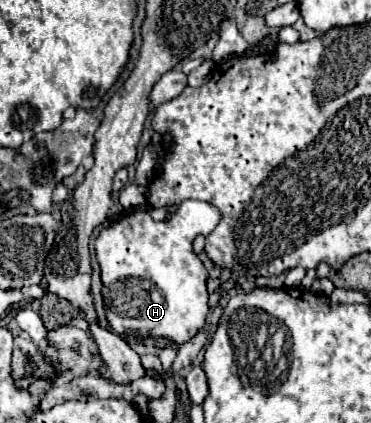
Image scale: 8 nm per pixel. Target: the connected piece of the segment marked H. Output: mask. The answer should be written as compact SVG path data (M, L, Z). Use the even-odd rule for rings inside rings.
M184 200L170 222L154 222L148 212L138 210L102 228L96 240L96 258L102 268L106 318L114 332L120 336L136 332L140 338L168 338L182 344L206 326L208 272L192 252L192 240L198 234L210 234L220 218L216 206Z

